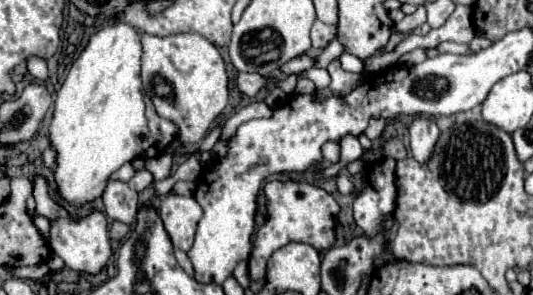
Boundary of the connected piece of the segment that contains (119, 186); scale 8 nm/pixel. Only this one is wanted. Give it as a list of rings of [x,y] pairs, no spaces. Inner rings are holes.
[[[110,181],[102,195],[106,215],[114,221],[132,225],[138,211],[138,193],[132,191],[124,181]]]

